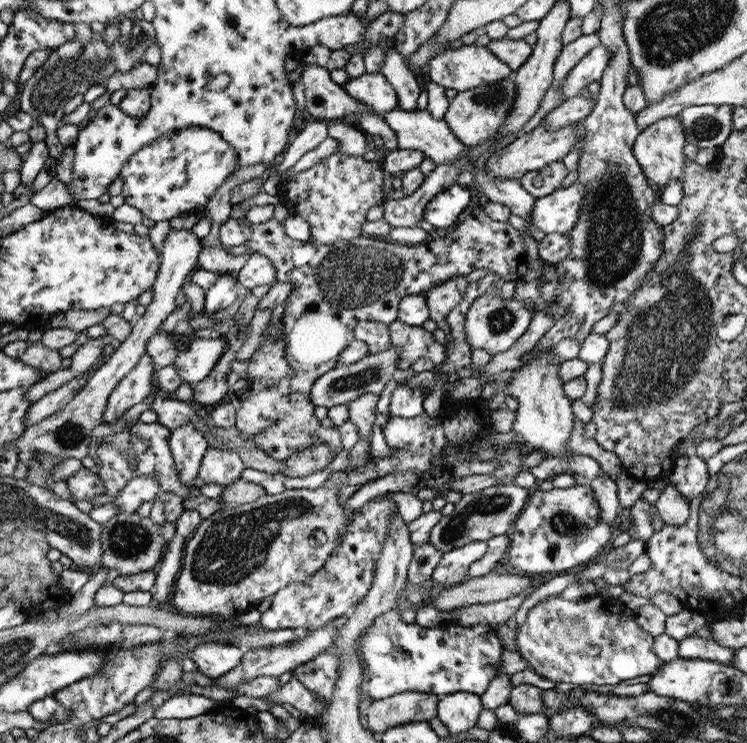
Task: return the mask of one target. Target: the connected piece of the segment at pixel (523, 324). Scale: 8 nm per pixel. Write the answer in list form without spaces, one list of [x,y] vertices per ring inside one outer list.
[[[499,295],[479,296],[465,314],[464,334],[470,350],[479,348],[490,356],[505,352],[526,331],[532,312],[519,300],[504,301]]]

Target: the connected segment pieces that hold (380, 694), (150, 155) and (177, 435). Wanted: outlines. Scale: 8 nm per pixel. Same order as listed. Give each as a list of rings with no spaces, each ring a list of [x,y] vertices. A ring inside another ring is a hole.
[[[393,609],[379,614],[356,640],[356,652],[360,654],[360,692],[368,694],[372,700],[393,696],[405,691],[431,694],[451,694],[459,691],[481,695],[498,673],[498,662],[502,648],[496,629],[492,625],[475,623],[463,626],[445,624],[437,628],[423,628],[417,623],[401,621],[400,614]]]
[[[202,126],[166,132],[132,154],[120,168],[124,203],[138,208],[154,222],[203,212],[205,204],[231,172],[238,168],[238,154],[219,134]]]
[[[191,423],[170,429],[169,450],[172,455],[174,467],[180,479],[186,486],[186,501],[191,497],[192,488],[198,488],[198,466],[207,450],[207,443],[203,434]]]

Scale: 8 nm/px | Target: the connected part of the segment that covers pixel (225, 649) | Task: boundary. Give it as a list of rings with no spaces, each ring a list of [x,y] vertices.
[[[215,641],[195,645],[194,649],[188,654],[188,658],[195,663],[196,670],[201,674],[215,679],[229,672],[231,669],[234,669],[235,666],[239,664],[242,653],[243,649],[239,646],[232,645],[231,643]]]

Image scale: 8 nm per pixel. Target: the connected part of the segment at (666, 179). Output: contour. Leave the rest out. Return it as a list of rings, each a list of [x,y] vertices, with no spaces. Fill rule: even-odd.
[[[677,116],[661,118],[656,120],[649,127],[645,127],[636,137],[632,144],[633,158],[639,163],[642,173],[648,182],[658,190],[667,186],[669,182],[680,177],[686,162],[683,155],[683,145],[685,145],[682,126]]]

